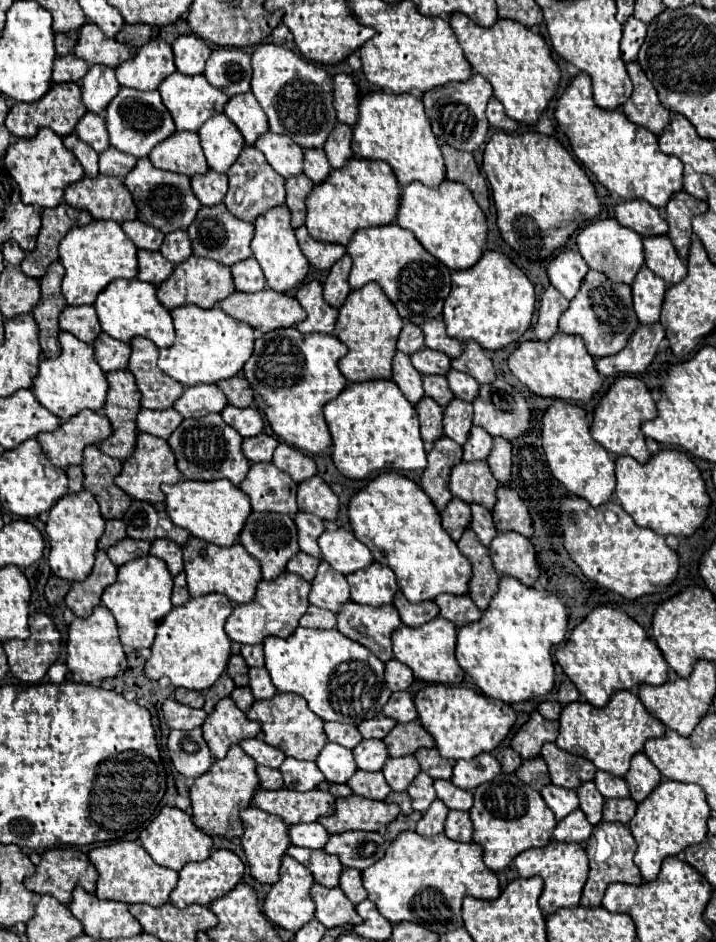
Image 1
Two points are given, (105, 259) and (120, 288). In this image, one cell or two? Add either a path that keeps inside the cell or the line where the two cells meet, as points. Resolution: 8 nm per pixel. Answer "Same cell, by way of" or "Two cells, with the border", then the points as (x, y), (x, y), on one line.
Two cells, with the border (94, 305), (95, 301), (97, 300), (97, 297), (109, 286), (109, 283), (112, 283), (113, 281), (115, 281), (115, 279), (137, 278)

